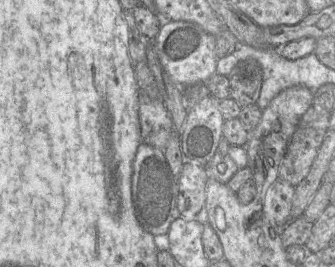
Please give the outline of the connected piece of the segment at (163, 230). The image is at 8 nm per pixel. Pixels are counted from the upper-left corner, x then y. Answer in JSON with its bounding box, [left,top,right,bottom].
[132,143,181,236]

